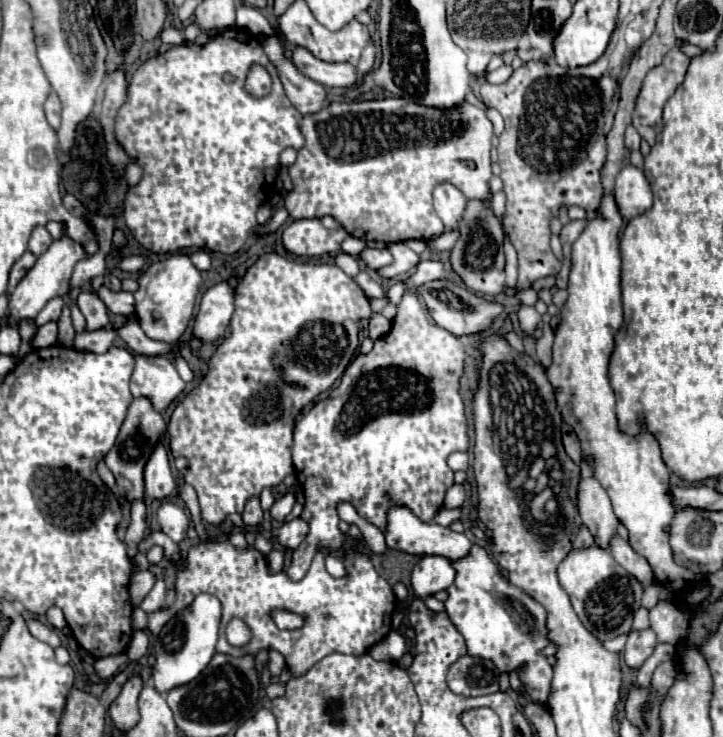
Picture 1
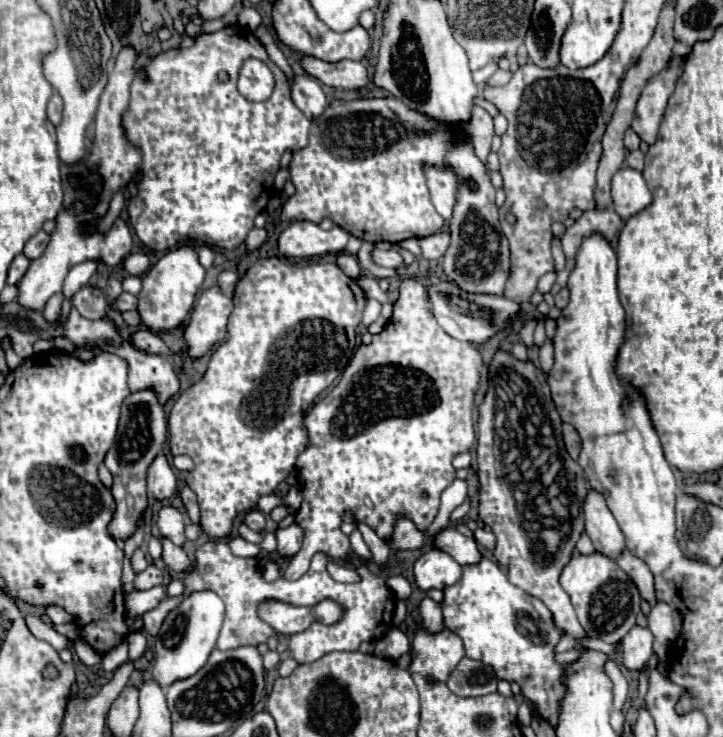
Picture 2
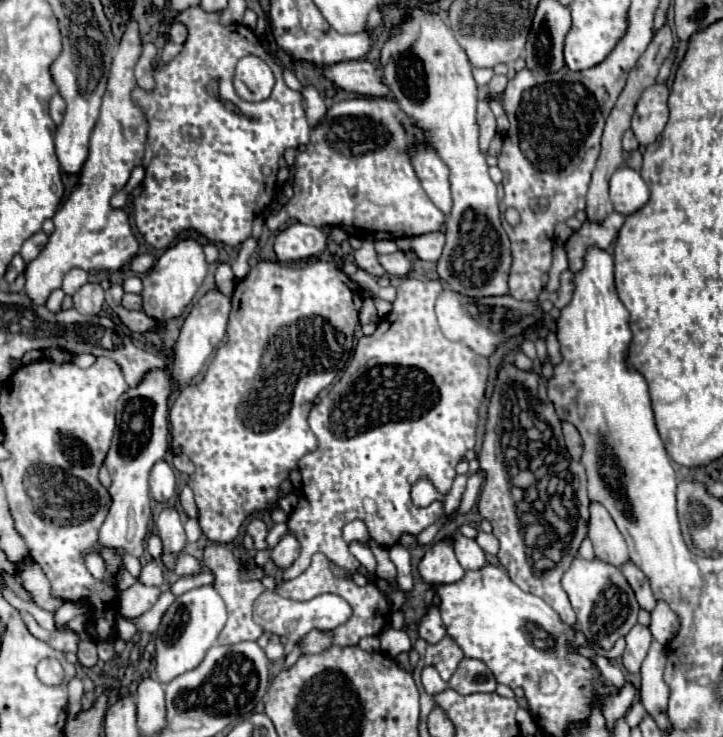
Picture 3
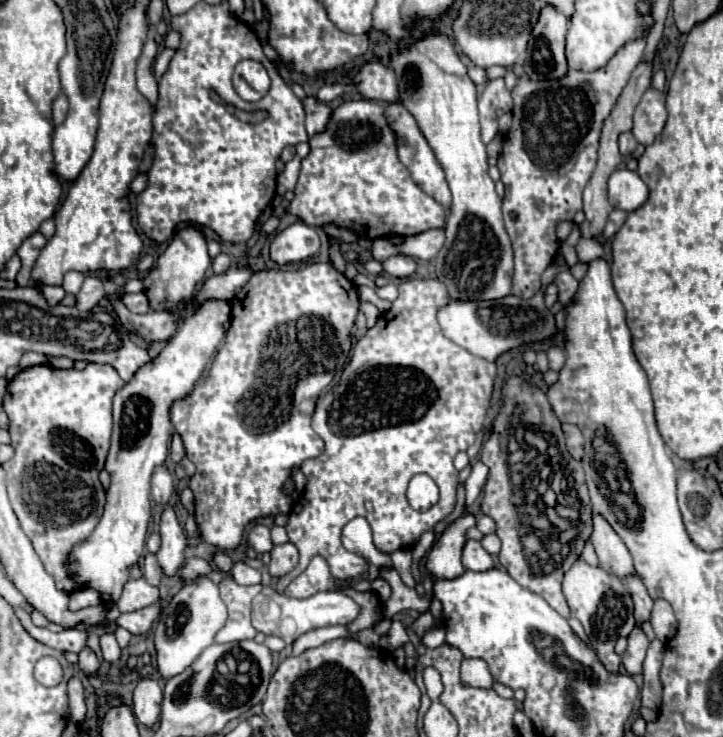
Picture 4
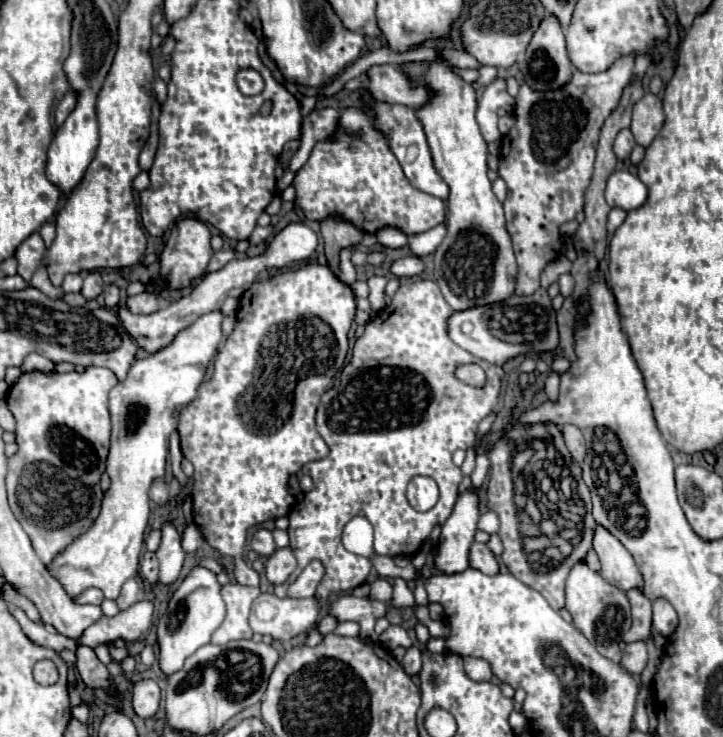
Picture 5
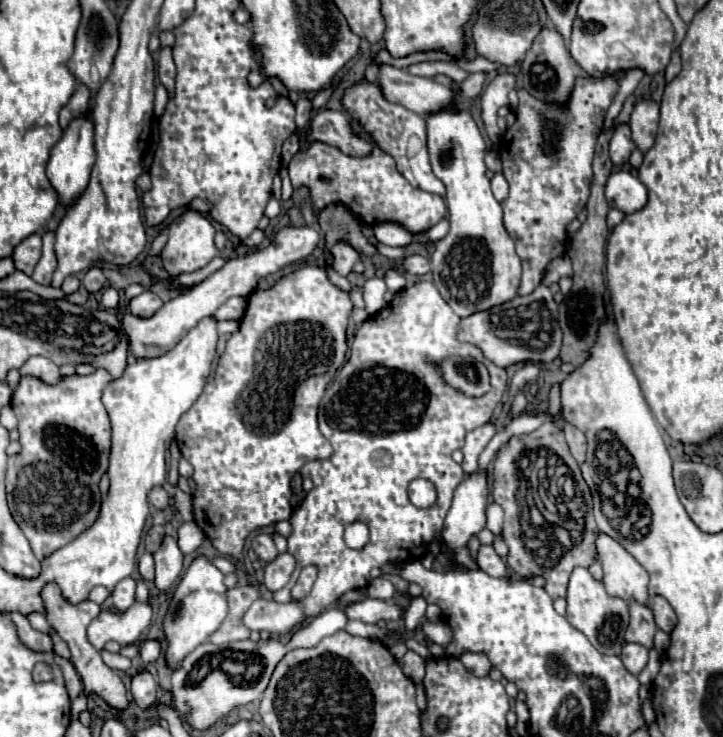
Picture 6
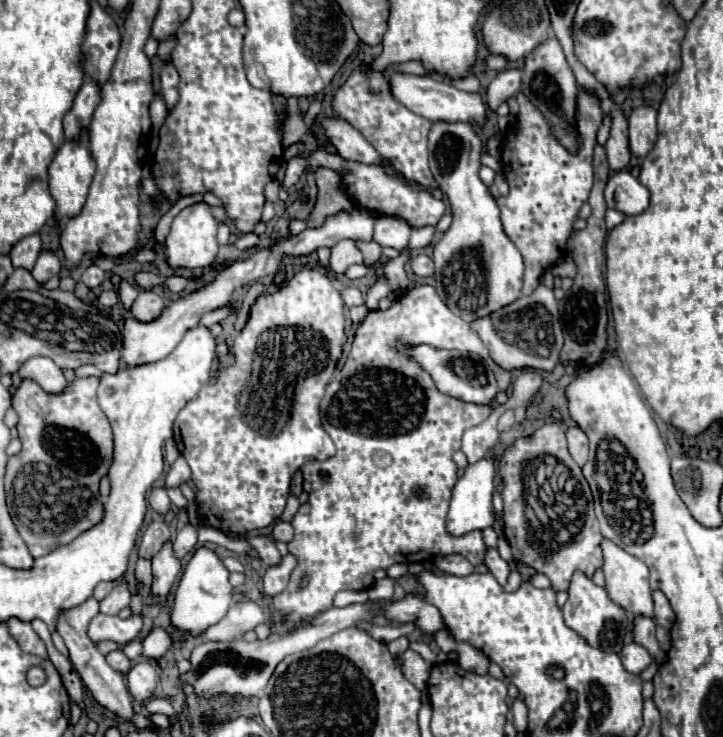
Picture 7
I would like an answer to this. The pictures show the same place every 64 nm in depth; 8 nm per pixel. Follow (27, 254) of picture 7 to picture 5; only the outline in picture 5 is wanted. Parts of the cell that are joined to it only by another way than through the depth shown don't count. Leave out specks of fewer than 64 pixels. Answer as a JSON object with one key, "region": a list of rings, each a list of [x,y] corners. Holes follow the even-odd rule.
{"region":[[[34,232],[32,236],[28,236],[18,248],[16,248],[16,260],[18,260],[18,274],[24,278],[24,280],[30,280],[34,270],[42,264],[44,260],[44,242],[40,238],[38,232]]]}

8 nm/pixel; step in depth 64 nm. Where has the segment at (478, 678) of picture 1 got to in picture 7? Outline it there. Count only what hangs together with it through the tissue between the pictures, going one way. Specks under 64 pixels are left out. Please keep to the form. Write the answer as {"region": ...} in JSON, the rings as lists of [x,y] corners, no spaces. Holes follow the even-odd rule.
{"region":[[[460,642],[458,646],[456,646],[456,652],[460,654],[460,660],[458,660],[458,664],[464,668],[464,670],[468,670],[468,672],[474,672],[474,674],[488,674],[488,664],[490,664],[490,660],[478,650],[478,648],[474,648],[474,646],[470,646],[470,644],[466,644],[466,642]]]}

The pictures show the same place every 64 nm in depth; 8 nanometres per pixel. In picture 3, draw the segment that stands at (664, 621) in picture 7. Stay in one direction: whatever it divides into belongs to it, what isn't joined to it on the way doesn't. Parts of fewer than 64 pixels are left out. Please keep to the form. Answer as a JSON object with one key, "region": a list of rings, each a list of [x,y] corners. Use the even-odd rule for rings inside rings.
{"region":[[[656,602],[656,608],[652,610],[652,622],[650,622],[650,632],[652,636],[660,642],[660,644],[668,644],[674,634],[678,632],[678,618],[676,614],[670,610],[670,606],[666,602]]]}

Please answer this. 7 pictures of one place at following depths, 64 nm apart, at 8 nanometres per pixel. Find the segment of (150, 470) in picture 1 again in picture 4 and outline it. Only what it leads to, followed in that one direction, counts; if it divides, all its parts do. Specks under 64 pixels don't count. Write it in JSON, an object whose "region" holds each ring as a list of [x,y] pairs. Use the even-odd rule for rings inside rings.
{"region":[[[166,466],[156,468],[154,476],[152,476],[152,486],[150,486],[150,496],[154,498],[156,504],[166,504],[170,500],[174,492],[174,484],[172,484],[172,474],[168,472]]]}

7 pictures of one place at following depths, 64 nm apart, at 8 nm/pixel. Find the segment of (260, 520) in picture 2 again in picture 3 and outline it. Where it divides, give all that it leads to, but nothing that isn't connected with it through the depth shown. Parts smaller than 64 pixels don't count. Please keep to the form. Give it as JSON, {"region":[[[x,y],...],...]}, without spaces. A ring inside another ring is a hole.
{"region":[[[252,520],[252,522],[248,524],[246,532],[252,536],[252,540],[254,540],[254,548],[256,548],[256,550],[268,550],[268,544],[266,544],[268,528],[264,526],[262,520]]]}

